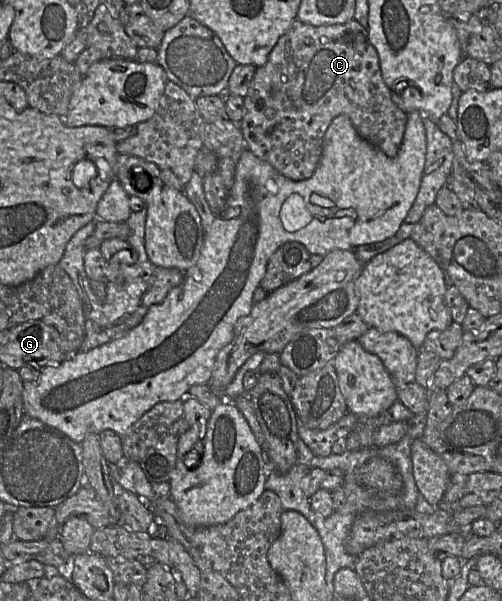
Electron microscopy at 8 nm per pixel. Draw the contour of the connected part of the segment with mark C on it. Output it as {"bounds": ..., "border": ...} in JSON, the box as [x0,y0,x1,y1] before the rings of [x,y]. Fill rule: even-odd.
{"bounds":[239,19,407,181],"border":[[[354,19],[344,24],[322,26],[313,26],[295,20],[289,30],[279,38],[271,50],[267,62],[263,66],[256,68],[247,94],[243,97],[243,105],[244,115],[239,123],[239,128],[246,142],[247,149],[258,158],[269,163],[280,174],[294,181],[305,180],[313,175],[321,158],[325,132],[331,121],[338,115],[346,115],[358,134],[372,145],[381,149],[389,158],[397,156],[407,124],[407,114],[393,101],[390,90],[383,80],[379,55],[376,48],[370,42],[368,29]]]}

